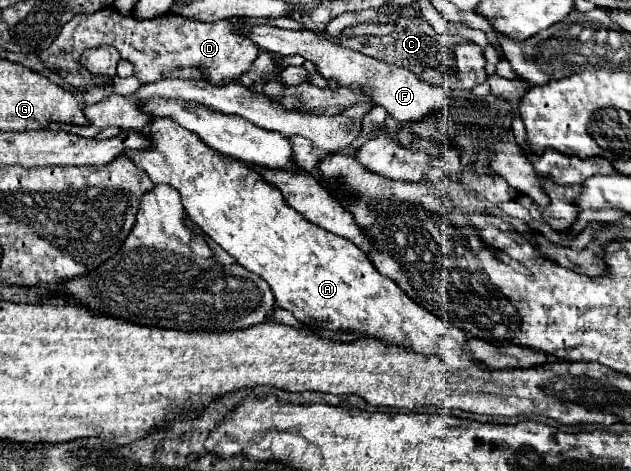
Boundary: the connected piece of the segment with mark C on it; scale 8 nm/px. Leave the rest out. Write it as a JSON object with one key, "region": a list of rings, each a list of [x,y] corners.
{"region":[[[399,17],[395,21],[395,31],[383,37],[353,37],[353,39],[339,39],[339,43],[347,49],[355,49],[359,53],[365,53],[369,57],[381,59],[385,63],[405,67],[413,71],[419,79],[425,79],[425,83],[433,83],[439,87],[449,87],[449,89],[473,89],[475,85],[483,83],[487,79],[485,73],[485,55],[483,49],[473,43],[465,41],[461,37],[451,37],[451,49],[447,49],[447,37],[437,35],[435,29],[423,21],[421,17],[417,19],[405,19]]]}

